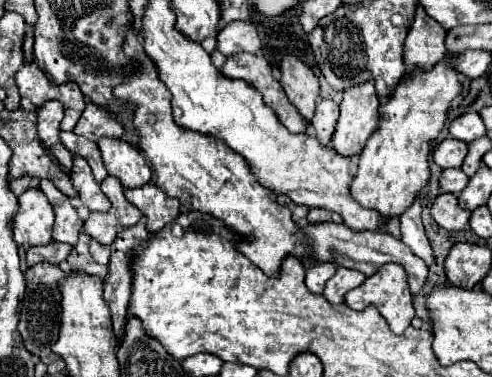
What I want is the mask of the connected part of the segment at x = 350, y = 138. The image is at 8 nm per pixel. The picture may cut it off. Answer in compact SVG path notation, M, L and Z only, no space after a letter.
M374 84L348 88L340 102L340 118L332 134L332 148L342 156L356 156L362 152L368 138L378 130L378 96Z

